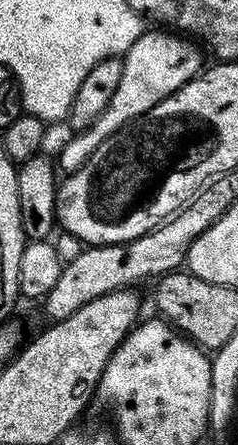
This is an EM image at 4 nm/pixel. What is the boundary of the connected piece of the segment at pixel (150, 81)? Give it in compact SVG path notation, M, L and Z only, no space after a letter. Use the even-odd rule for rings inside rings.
M155 27L152 33L151 30L143 32L137 43L133 43L133 47L129 47L129 51L121 58L121 83L117 83L117 91L113 91L111 102L92 125L71 135L75 137L64 143L63 150L59 153L59 161L57 160L58 168L63 171L80 169L89 159L89 155L93 155L93 151L97 151L101 143L105 143L105 139L109 139L118 129L124 128L153 107L157 107L157 103L161 103L185 83L199 76L205 62L199 54L200 46L190 43L195 44L178 32L164 31L159 27Z

